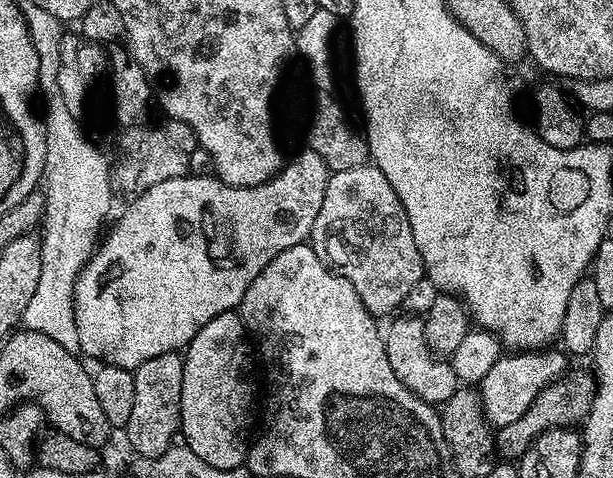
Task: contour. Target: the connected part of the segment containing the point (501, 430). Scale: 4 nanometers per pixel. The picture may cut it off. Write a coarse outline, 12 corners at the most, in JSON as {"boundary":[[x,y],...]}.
{"boundary":[[578,370],[554,380],[494,434],[516,460],[549,428],[575,427],[591,412],[596,382]]}

